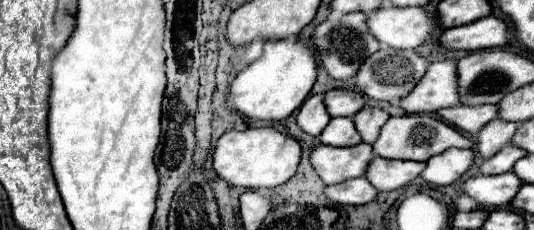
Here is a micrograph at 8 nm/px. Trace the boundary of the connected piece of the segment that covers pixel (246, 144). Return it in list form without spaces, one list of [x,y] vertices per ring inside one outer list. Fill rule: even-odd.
[[[270,126],[246,128],[226,132],[214,150],[214,170],[232,186],[240,188],[274,188],[288,182],[300,164],[302,146],[288,134],[282,134]]]

